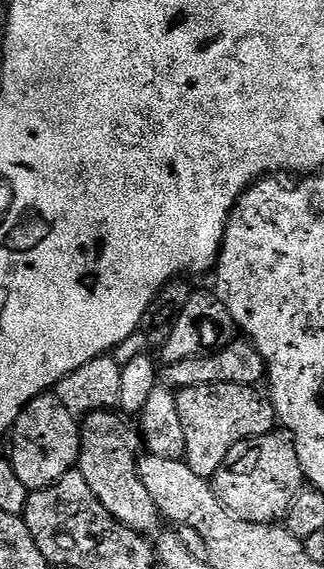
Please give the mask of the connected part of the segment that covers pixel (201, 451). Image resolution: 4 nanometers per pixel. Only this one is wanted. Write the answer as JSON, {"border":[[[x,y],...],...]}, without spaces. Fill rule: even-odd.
{"border":[[[211,383],[180,389],[175,395],[177,412],[181,412],[181,428],[185,428],[185,459],[197,476],[210,480],[225,464],[225,456],[246,438],[270,434],[276,429],[275,406],[258,385]]]}

